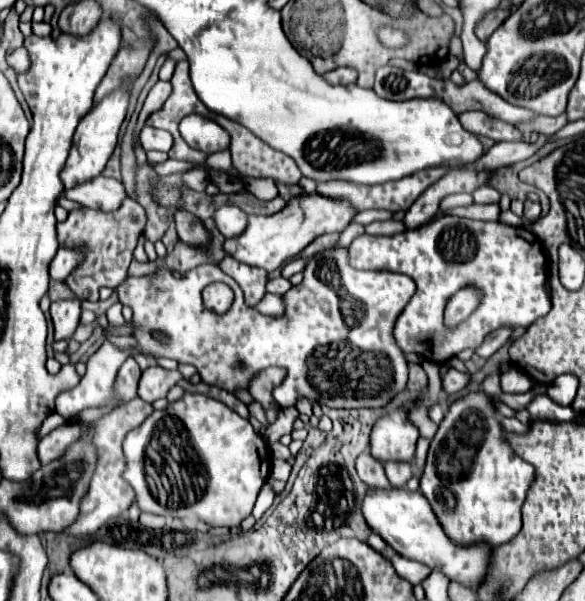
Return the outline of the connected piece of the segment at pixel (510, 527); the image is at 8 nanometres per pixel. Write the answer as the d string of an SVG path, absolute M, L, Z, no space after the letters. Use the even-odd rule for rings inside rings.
M484 391L470 393L450 405L450 411L442 419L428 451L428 461L420 477L420 491L436 511L436 517L452 543L456 545L476 545L486 543L494 547L496 543L510 541L522 527L522 503L528 495L528 485L532 485L534 469L526 461L520 461L514 451L506 445L502 437L502 427L494 419L492 397Z

